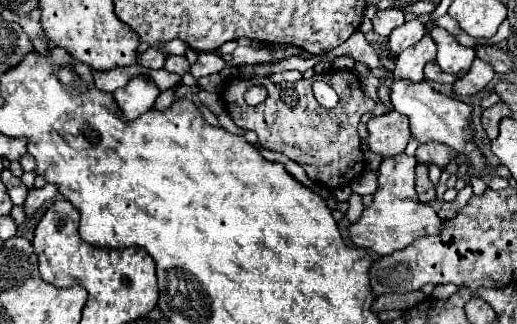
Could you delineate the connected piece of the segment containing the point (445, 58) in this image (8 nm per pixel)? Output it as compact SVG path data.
M434 26L434 40L438 44L436 64L442 68L442 72L448 72L454 76L460 76L460 72L468 72L468 68L476 58L474 48L466 48L458 44L454 36L450 36L446 30L438 26Z

